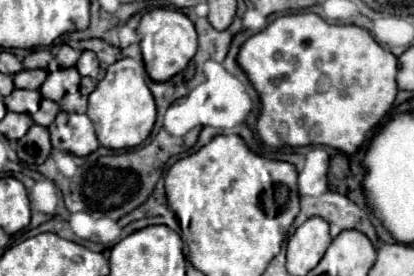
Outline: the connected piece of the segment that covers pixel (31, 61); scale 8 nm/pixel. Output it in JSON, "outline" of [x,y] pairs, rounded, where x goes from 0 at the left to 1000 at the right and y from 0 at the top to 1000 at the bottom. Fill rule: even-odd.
{"outline":[[[80,181],[75,196],[65,196],[56,210],[56,243],[58,250],[104,250],[114,254],[118,232],[133,217],[118,181]]]}

